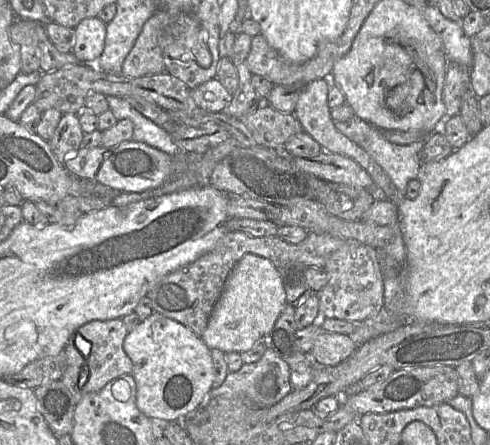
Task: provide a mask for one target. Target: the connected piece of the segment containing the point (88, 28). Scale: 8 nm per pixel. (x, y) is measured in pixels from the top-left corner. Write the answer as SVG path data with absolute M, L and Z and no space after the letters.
M98 16L83 19L75 28L72 53L80 63L94 64L103 53L106 23Z

